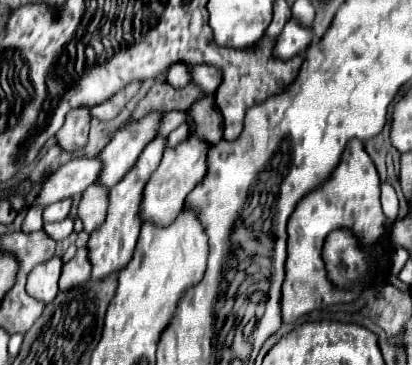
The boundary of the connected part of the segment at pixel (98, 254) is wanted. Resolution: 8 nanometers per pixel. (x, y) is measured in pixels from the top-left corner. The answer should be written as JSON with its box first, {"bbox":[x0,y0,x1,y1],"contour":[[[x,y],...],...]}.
{"bbox":[89,137,167,279],"contour":[[[155,137],[141,153],[141,157],[137,159],[135,167],[111,189],[109,195],[109,211],[107,211],[107,219],[105,223],[91,233],[89,237],[89,259],[93,265],[93,279],[101,279],[107,277],[109,273],[119,273],[129,261],[131,255],[135,251],[137,239],[139,239],[139,229],[141,229],[141,219],[139,219],[139,203],[141,203],[141,195],[143,195],[143,187],[147,185],[149,175],[159,167],[163,151],[167,147],[167,139],[165,137]]]}

